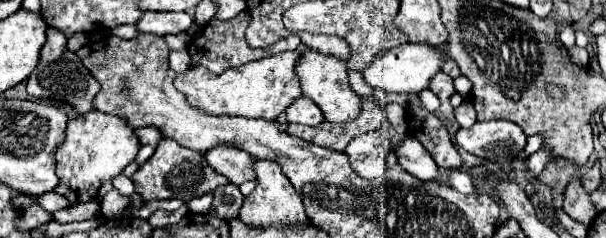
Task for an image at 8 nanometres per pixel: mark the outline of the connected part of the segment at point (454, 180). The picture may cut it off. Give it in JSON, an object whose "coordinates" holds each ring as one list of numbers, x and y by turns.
{"coordinates":[[459,170,451,174,451,186,453,186,455,190,459,190,461,194,469,194,469,192,473,190,473,182,471,182,469,174,459,172]]}

